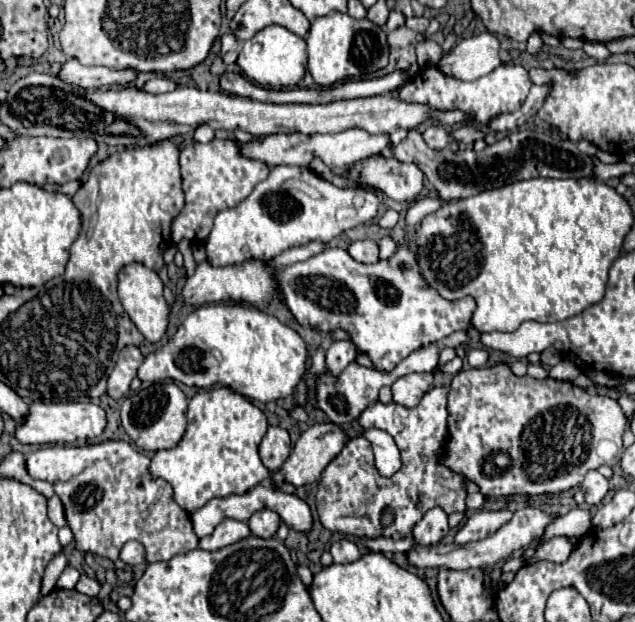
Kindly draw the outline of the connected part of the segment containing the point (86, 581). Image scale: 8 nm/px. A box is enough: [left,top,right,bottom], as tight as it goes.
[76,574,100,596]

